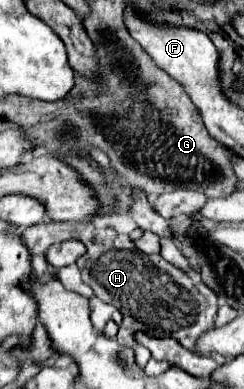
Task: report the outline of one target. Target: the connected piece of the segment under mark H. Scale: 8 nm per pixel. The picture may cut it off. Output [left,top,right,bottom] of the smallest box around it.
[21,222,217,350]

